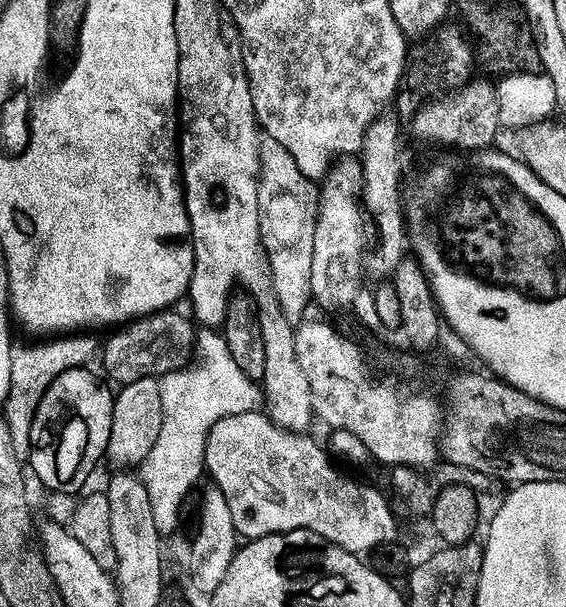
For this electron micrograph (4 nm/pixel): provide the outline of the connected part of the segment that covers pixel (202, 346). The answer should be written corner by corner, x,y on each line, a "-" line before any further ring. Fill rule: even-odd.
202,330
196,336
196,352
202,355
199,364
179,368
177,372
167,372
160,380
162,398
162,425
156,446
140,465
140,479
148,490
152,502
152,518
161,537
168,537
178,526
178,515
182,512
182,499
190,492
190,487
204,476
206,463
206,436
210,427
218,421
219,413
214,412
218,395
225,390
230,399
230,408
246,410
254,400
255,385
232,362
232,354
226,352
226,341
221,335
210,330

